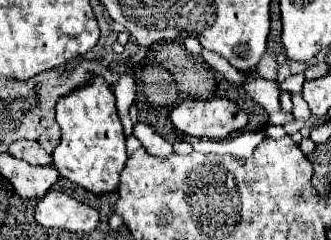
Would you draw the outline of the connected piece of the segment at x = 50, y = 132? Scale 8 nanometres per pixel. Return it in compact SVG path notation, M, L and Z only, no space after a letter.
M52 125L52 127L46 129L36 141L38 141L48 153L52 153L54 147L58 145L58 141L60 141L60 127L58 127L58 125Z

